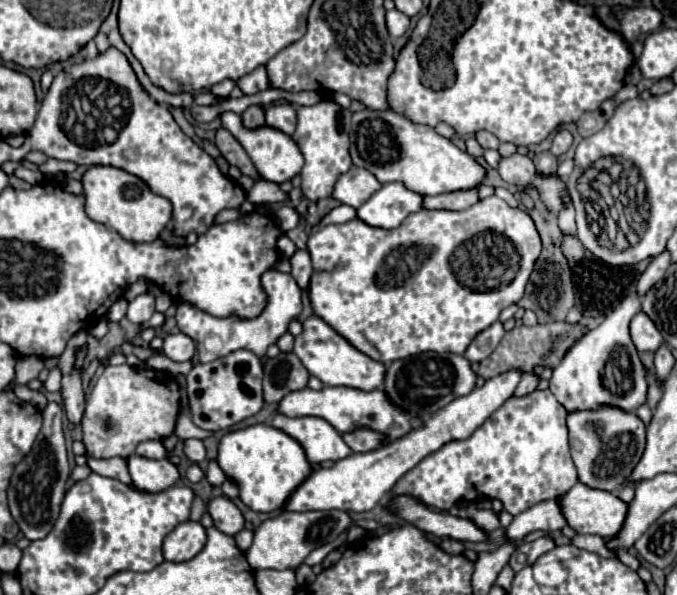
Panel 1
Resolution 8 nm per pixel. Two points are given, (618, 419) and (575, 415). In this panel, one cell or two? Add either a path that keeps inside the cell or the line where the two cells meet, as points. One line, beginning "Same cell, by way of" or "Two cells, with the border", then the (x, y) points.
Same cell, by way of (597, 416)

